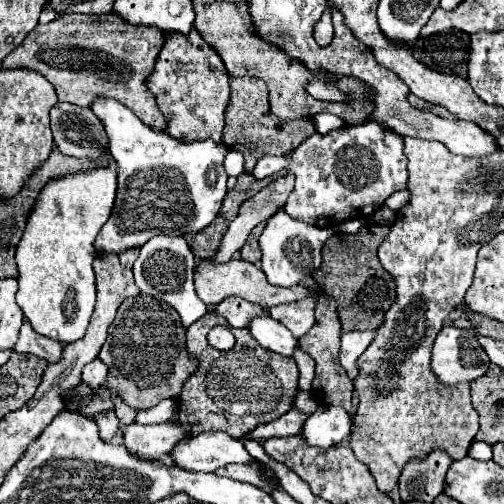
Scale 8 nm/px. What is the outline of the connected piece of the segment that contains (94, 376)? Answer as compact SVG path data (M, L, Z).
M97 358L95 361L87 363L83 372L85 372L82 373L83 381L87 381L91 387L99 387L99 385L105 381L105 377L107 377L107 365L103 365L103 363L99 361L99 358Z

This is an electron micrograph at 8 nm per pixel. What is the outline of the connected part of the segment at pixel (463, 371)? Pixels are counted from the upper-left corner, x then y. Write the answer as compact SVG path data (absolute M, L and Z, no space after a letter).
M447 323L435 339L431 367L445 385L469 383L487 371L489 357L473 331Z

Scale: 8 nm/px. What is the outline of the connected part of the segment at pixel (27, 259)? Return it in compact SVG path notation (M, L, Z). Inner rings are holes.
M115 163L105 169L93 169L91 173L75 173L49 181L41 191L17 245L17 305L39 335L63 345L85 337L95 305L95 275L91 263L97 251L93 241L111 215L115 193Z

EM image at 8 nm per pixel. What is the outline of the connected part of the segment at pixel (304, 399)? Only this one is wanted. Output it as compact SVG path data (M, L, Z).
M297 391L295 405L297 405L297 409L299 409L299 411L309 413L309 415L317 409L317 401L315 401L315 397L313 397L311 393L305 393L305 391Z

